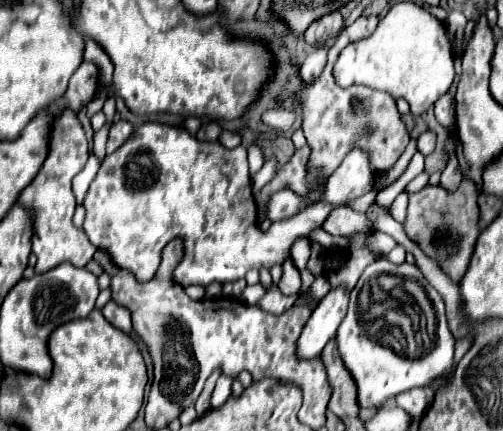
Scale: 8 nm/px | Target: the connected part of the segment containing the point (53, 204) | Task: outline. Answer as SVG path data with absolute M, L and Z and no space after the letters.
M64 111L52 127L50 137L50 153L44 161L40 173L34 181L20 193L18 203L22 207L34 211L34 237L32 237L32 251L38 257L36 273L46 273L56 265L70 261L76 267L84 267L96 253L96 247L88 241L82 229L76 229L72 223L72 215L76 209L76 197L72 193L72 179L84 169L88 161L88 141L84 129L72 111Z

